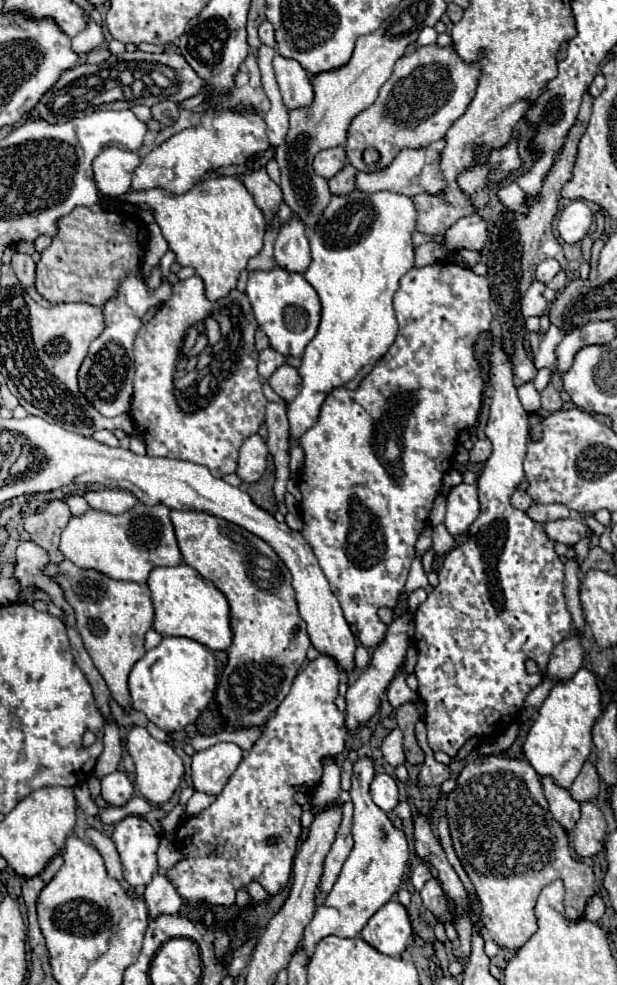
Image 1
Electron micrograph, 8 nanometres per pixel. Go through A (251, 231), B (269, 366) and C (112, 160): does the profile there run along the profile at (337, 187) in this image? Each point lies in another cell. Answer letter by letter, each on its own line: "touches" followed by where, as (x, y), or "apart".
A: apart
B: apart
C: apart

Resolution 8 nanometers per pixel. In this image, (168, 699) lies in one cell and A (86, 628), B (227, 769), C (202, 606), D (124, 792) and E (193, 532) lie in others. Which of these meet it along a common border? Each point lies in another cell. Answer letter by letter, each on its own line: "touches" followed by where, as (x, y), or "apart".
A: touches (128, 679)
B: apart
C: touches (191, 639)
D: apart
E: touches (216, 687)

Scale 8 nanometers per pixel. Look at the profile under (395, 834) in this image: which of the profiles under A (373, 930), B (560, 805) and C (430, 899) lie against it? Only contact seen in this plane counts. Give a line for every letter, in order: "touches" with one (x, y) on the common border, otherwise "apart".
A: touches (375, 913)
B: apart
C: apart

